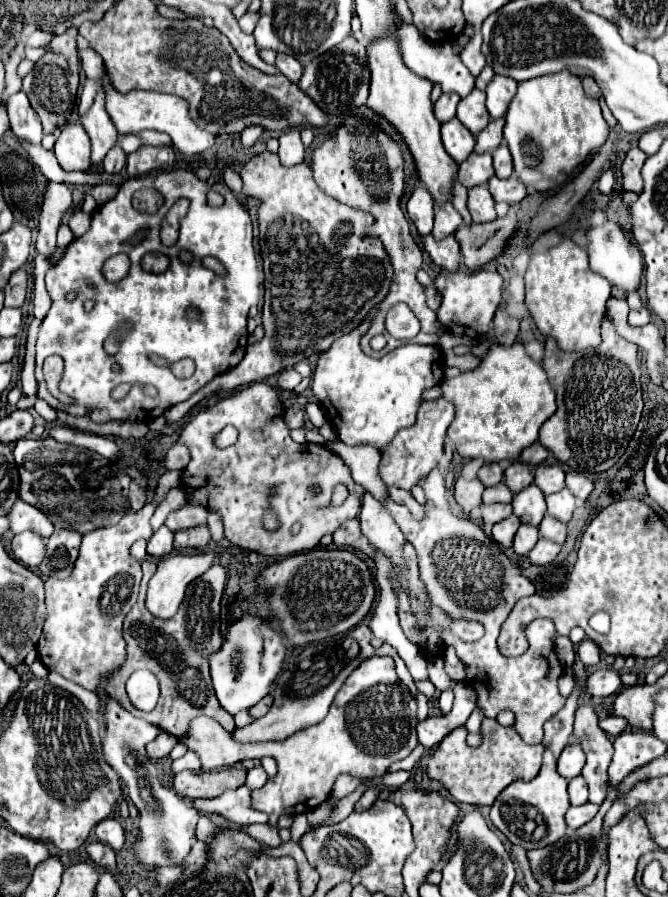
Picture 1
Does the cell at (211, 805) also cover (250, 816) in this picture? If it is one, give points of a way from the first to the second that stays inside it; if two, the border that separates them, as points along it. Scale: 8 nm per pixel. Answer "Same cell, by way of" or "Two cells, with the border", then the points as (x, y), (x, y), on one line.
Same cell, by way of (233, 801)

